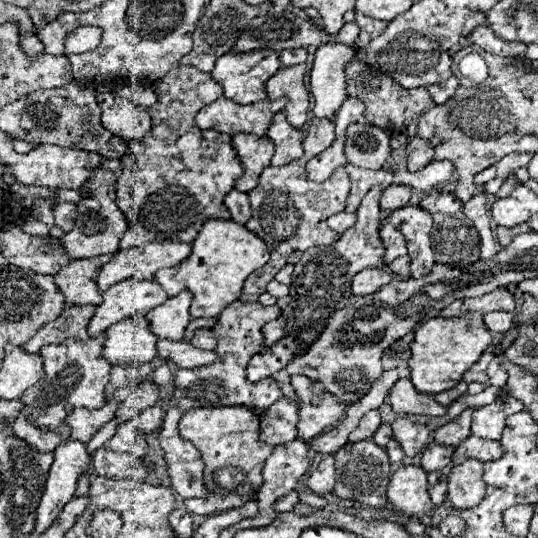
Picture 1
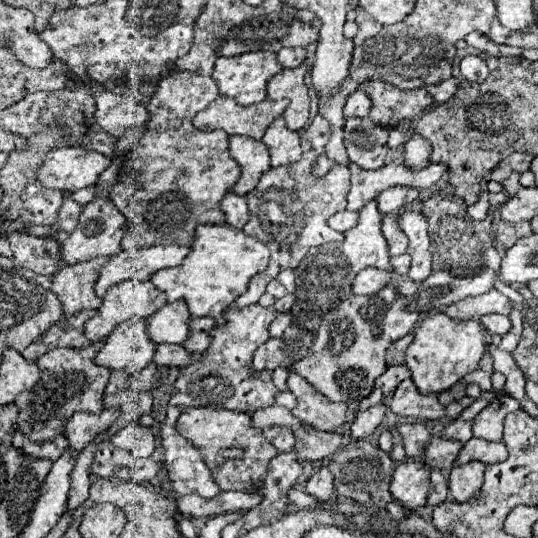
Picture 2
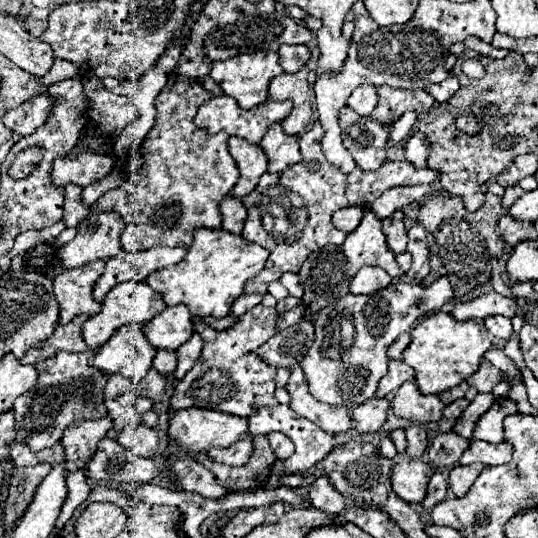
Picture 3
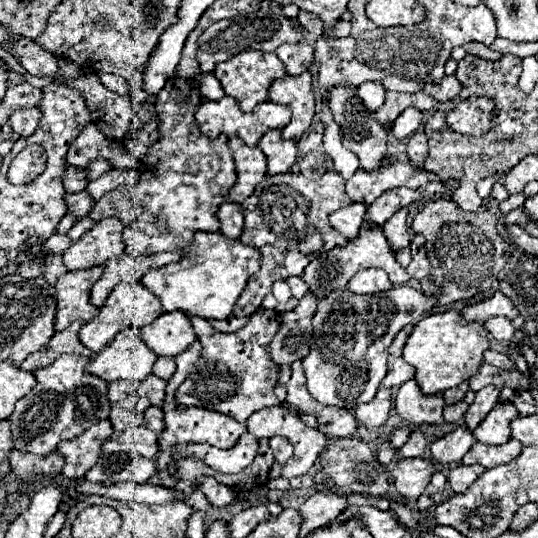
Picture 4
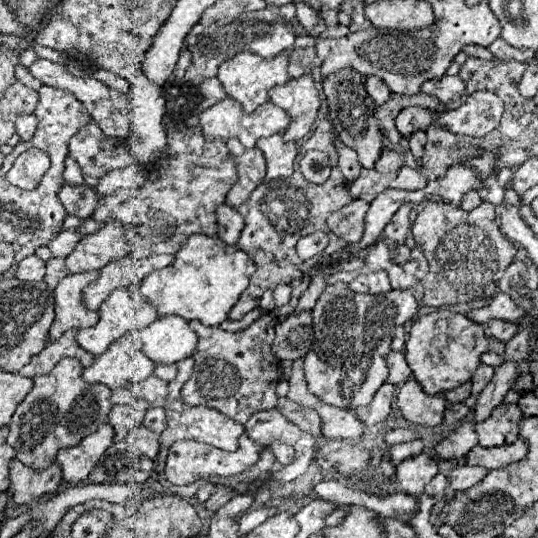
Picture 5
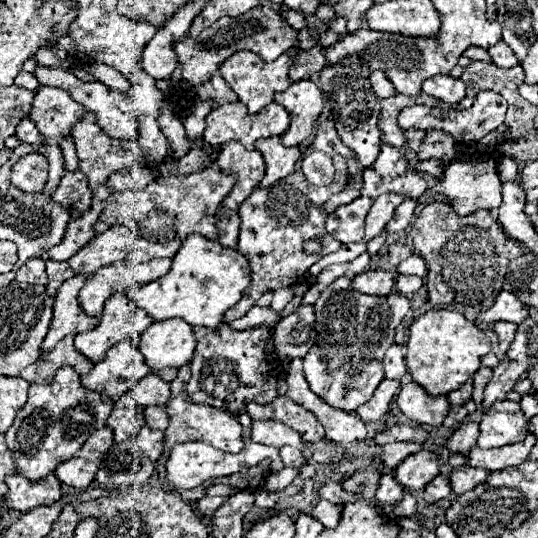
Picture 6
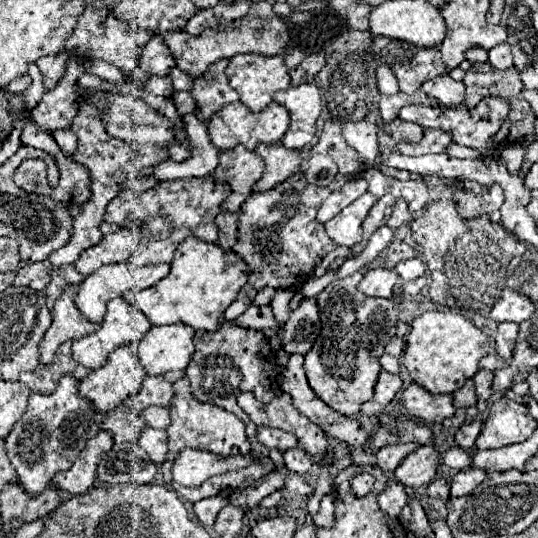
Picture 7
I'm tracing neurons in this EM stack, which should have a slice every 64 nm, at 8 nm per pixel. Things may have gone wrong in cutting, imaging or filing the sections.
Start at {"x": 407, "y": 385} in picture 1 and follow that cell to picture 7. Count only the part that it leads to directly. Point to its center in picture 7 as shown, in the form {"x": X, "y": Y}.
{"x": 421, "y": 404}

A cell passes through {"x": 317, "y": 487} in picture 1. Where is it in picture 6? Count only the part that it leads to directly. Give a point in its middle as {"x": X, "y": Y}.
{"x": 308, "y": 528}

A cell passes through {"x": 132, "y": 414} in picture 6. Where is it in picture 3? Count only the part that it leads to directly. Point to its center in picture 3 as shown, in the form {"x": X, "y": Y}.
{"x": 127, "y": 410}

